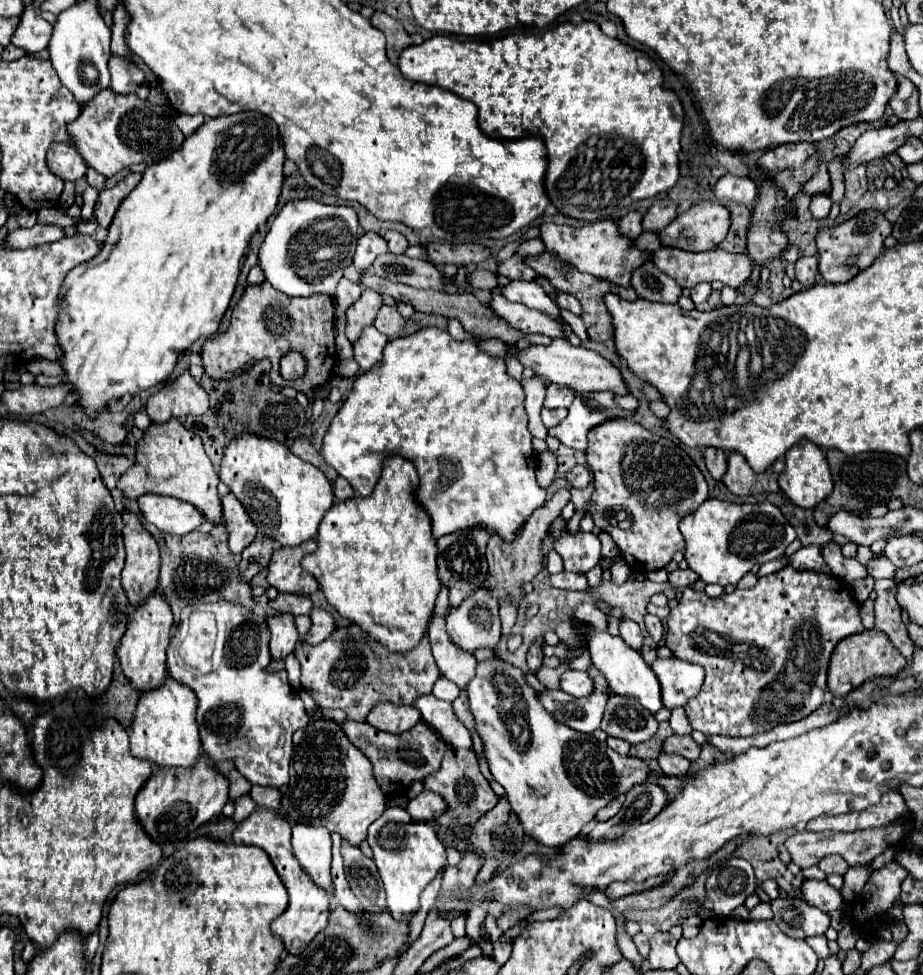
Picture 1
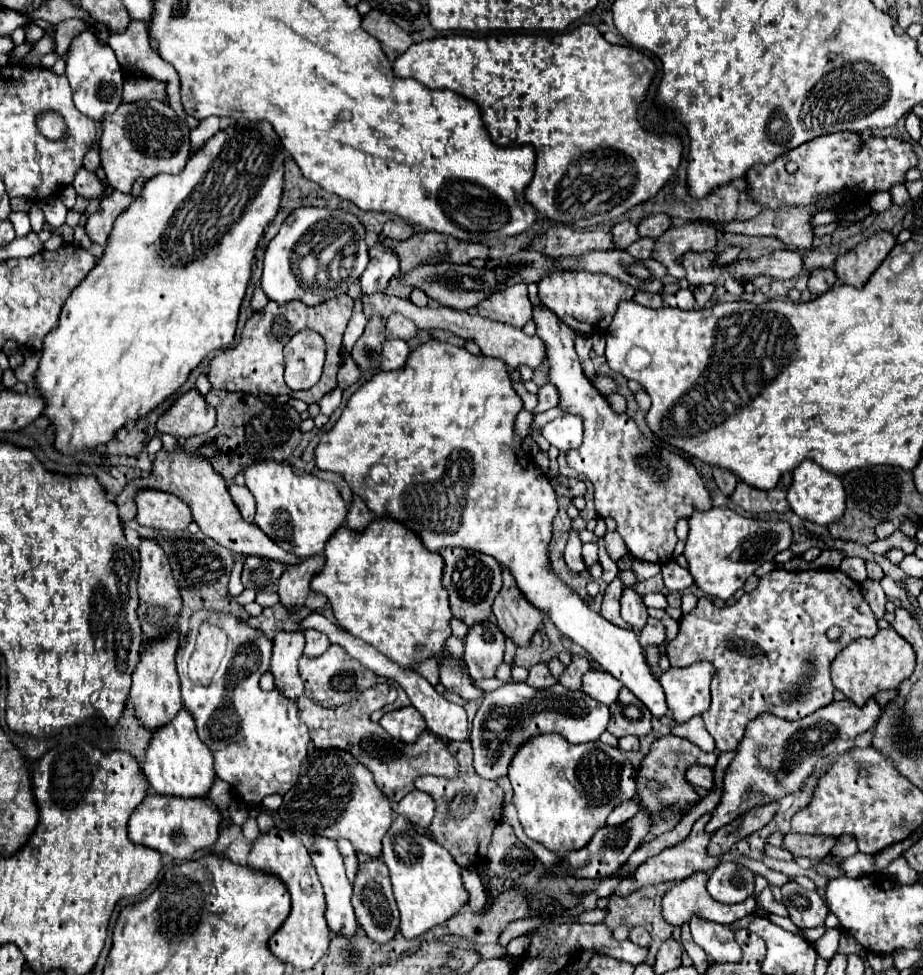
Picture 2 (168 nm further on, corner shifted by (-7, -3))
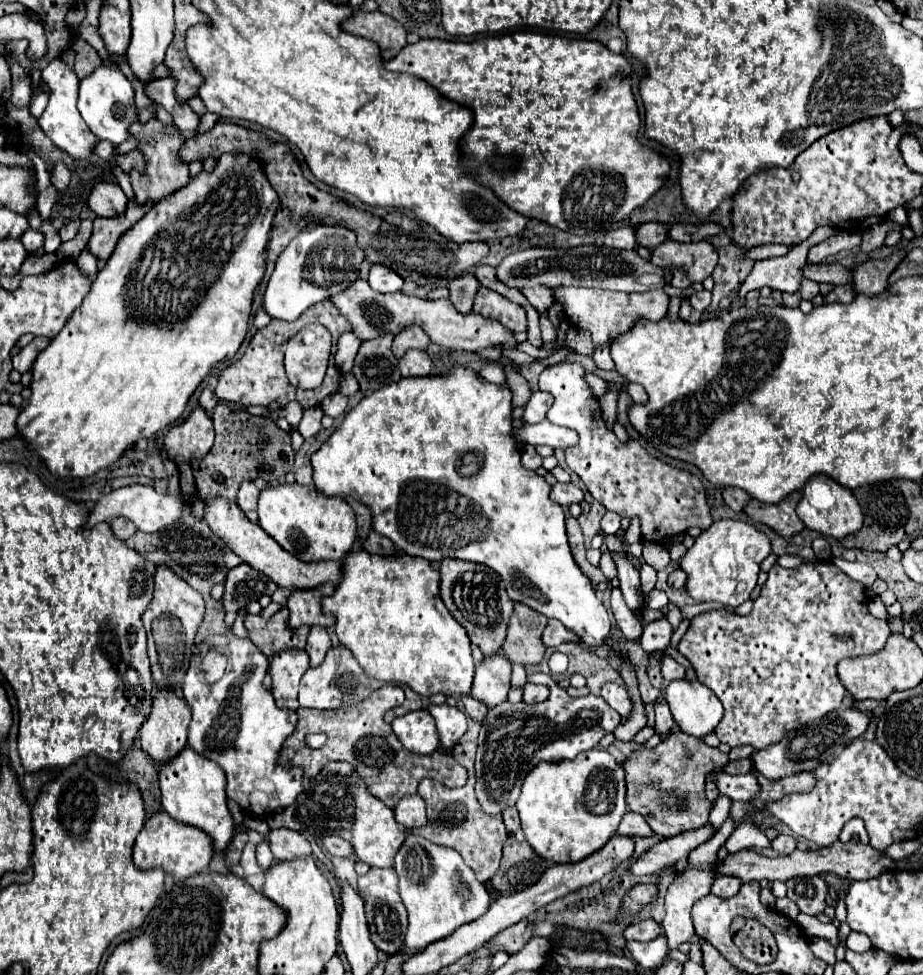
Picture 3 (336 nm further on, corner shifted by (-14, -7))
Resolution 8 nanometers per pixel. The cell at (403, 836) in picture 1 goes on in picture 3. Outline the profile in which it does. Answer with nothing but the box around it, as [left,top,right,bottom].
[395,833,491,951]

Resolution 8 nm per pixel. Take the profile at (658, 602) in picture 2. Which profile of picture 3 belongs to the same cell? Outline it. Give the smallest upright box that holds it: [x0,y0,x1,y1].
[645,589,669,609]

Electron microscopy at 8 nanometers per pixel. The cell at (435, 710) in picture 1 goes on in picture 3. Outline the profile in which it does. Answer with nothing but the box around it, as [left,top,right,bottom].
[427,703,469,749]

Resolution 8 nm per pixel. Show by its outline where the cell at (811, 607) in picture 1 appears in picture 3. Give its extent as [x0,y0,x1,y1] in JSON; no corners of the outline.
[677,561,891,751]

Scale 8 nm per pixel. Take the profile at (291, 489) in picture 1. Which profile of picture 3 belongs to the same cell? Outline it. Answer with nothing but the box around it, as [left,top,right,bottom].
[259,485,357,561]

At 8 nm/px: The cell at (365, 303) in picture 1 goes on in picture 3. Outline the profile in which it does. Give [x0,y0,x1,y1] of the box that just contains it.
[353,333,401,393]

